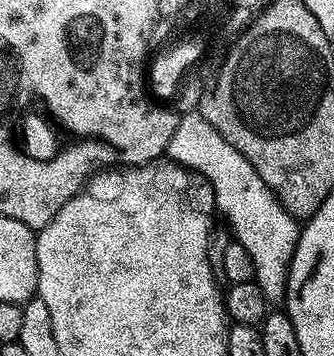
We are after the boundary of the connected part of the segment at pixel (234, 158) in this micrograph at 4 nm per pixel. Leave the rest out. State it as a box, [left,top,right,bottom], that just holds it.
[167,110,301,306]

